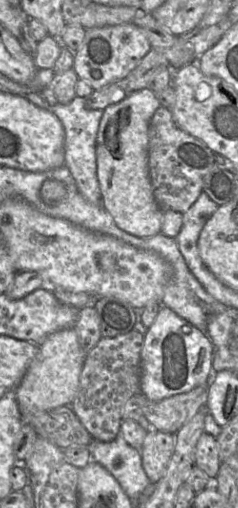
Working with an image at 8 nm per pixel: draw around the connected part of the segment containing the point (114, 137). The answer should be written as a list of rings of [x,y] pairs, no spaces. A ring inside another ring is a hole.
[[[143,88],[121,102],[104,109],[96,139],[97,176],[101,190],[101,205],[123,231],[140,238],[149,238],[161,233],[163,210],[153,195],[149,175],[148,146],[149,124],[160,102],[154,92]]]

